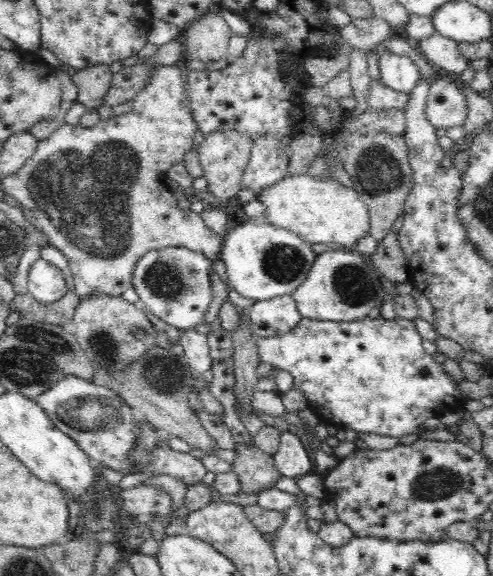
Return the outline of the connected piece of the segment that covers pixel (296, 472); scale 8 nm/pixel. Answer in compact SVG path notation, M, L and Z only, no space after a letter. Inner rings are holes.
M288 431L288 433L280 435L280 449L272 457L274 457L276 469L282 473L282 477L300 479L300 477L314 473L310 459L306 455L304 443L296 431Z

